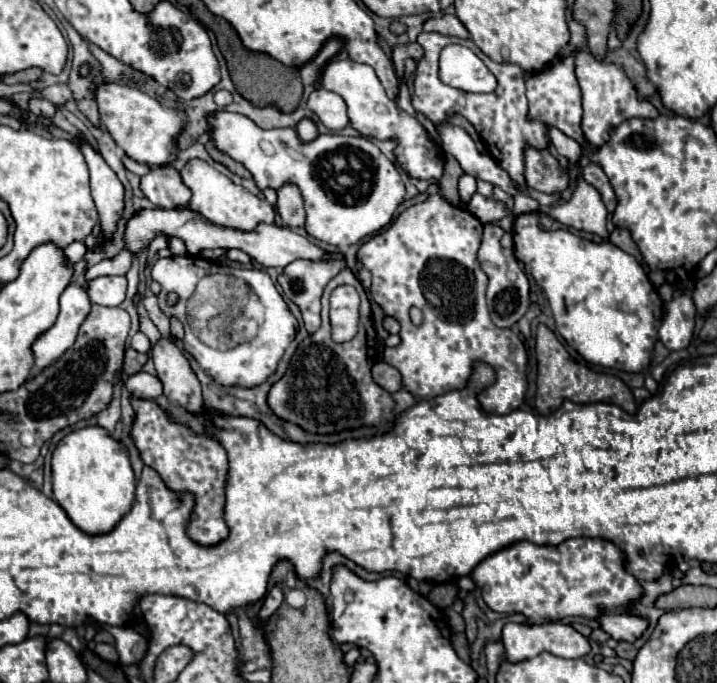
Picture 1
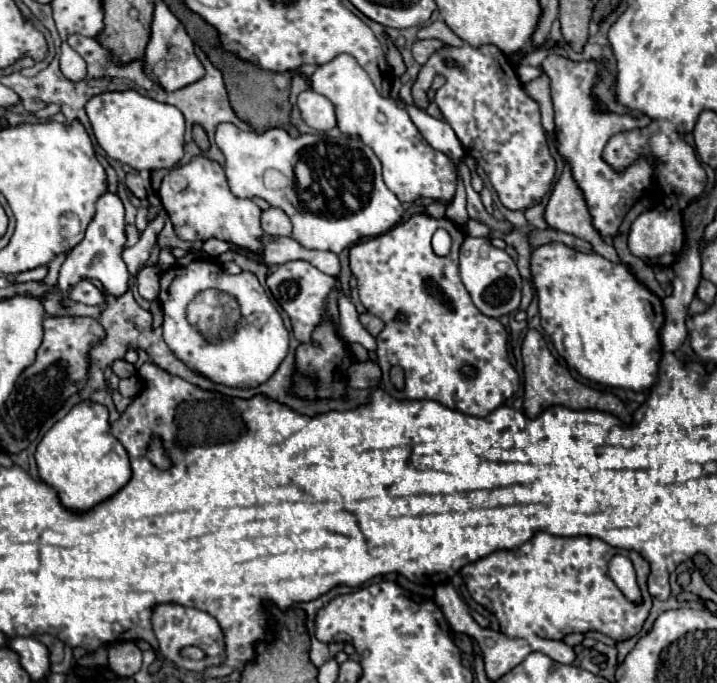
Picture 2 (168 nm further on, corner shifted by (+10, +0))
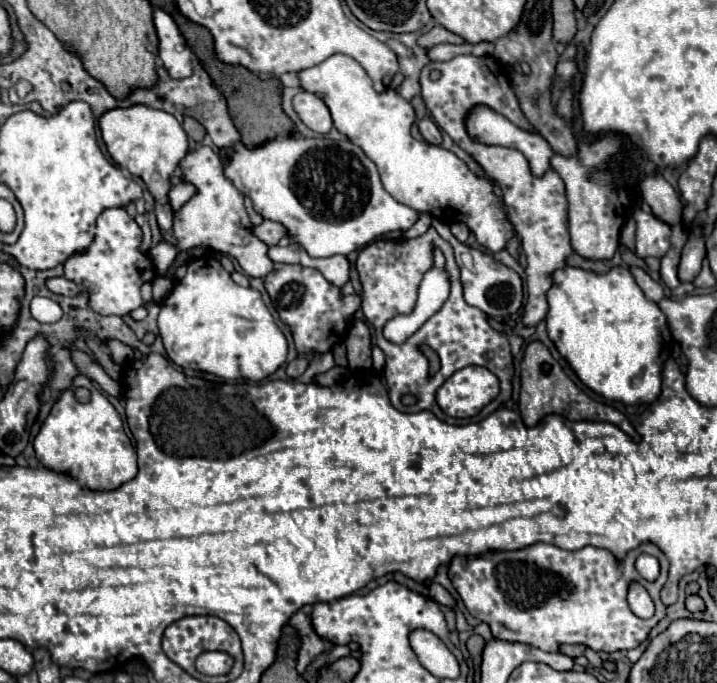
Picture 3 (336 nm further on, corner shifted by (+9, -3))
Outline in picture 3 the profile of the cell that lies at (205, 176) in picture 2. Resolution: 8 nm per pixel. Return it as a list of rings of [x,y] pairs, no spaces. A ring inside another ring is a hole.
[[[199,146],[181,160],[183,178],[197,186],[197,194],[175,212],[173,236],[179,250],[189,250],[195,246],[205,246],[215,252],[235,258],[243,274],[251,278],[265,278],[273,270],[273,262],[267,256],[267,246],[253,236],[251,220],[243,206],[243,196],[233,188],[233,184],[223,174],[221,158],[207,146]]]

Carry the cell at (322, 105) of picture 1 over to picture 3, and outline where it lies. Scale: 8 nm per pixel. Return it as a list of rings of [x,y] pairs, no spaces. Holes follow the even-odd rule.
[[[301,90],[299,94],[293,96],[293,108],[295,108],[297,116],[301,118],[301,122],[305,126],[309,126],[313,132],[327,134],[333,128],[329,108],[325,106],[325,102],[319,96]]]

